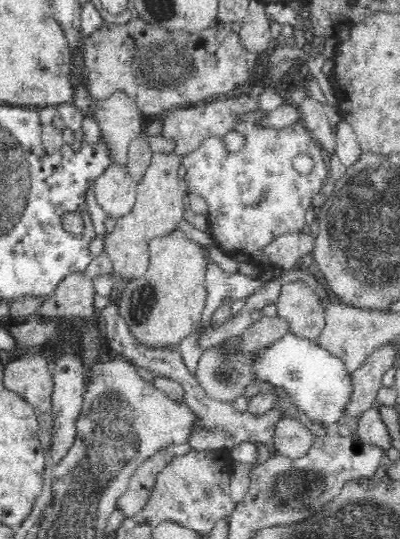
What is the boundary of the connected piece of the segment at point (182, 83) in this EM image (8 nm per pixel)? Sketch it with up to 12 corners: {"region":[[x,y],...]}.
{"region":[[103,19],[87,35],[95,99],[121,89],[148,115],[257,81],[229,31]]}

